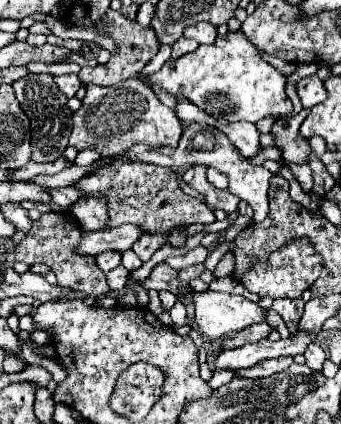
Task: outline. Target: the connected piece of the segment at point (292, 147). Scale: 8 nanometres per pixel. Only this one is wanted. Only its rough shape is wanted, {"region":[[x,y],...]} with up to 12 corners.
{"region":[[309,109],[277,119],[271,133],[283,161],[303,165],[311,145],[299,135]]}

